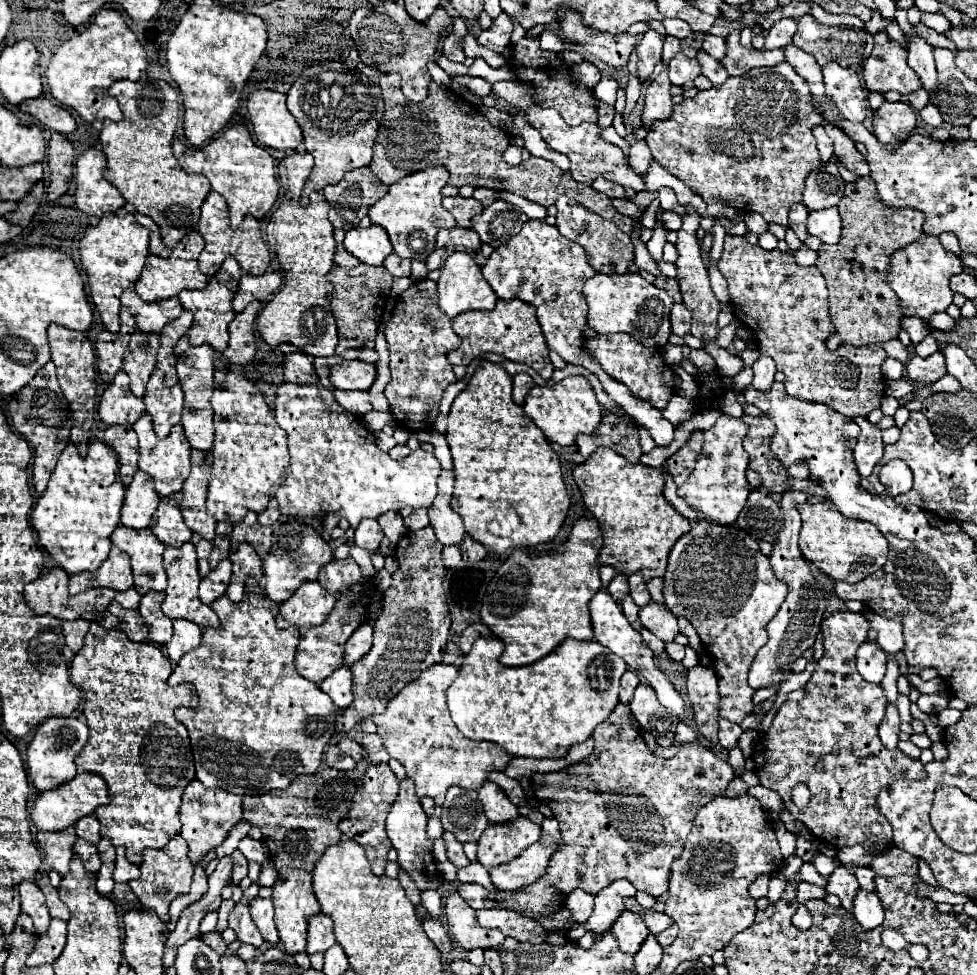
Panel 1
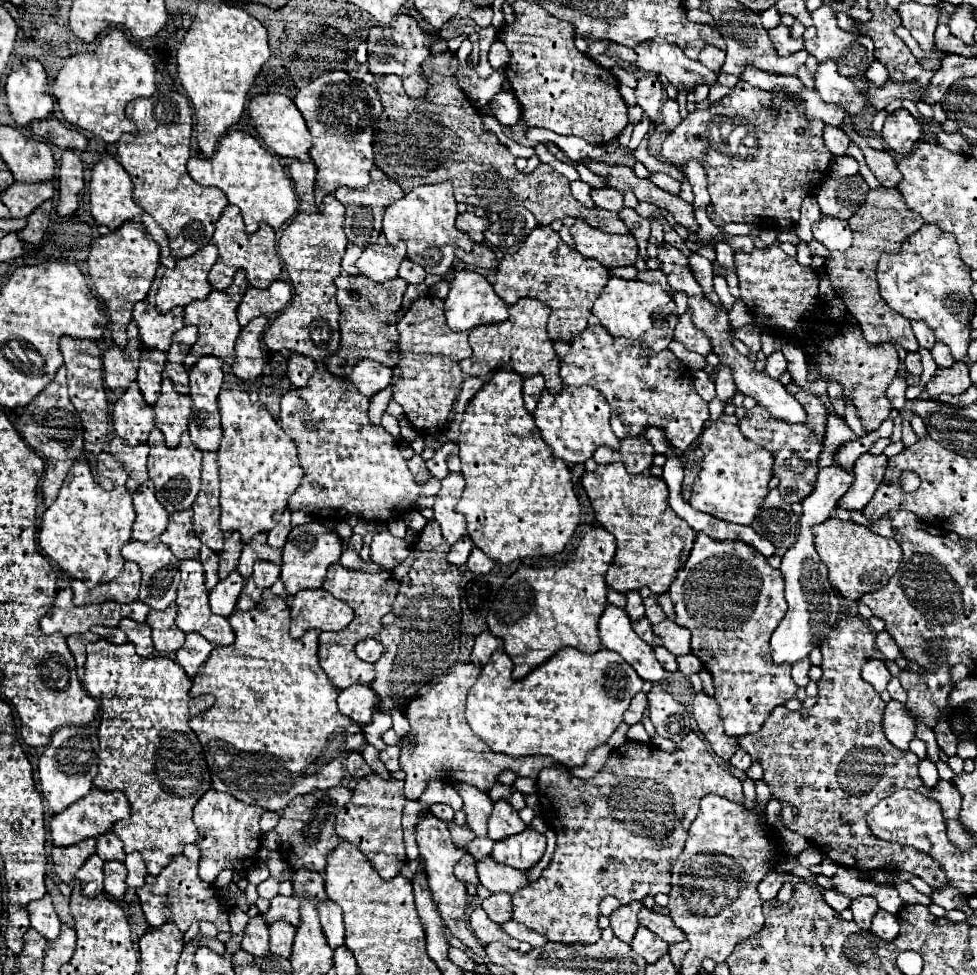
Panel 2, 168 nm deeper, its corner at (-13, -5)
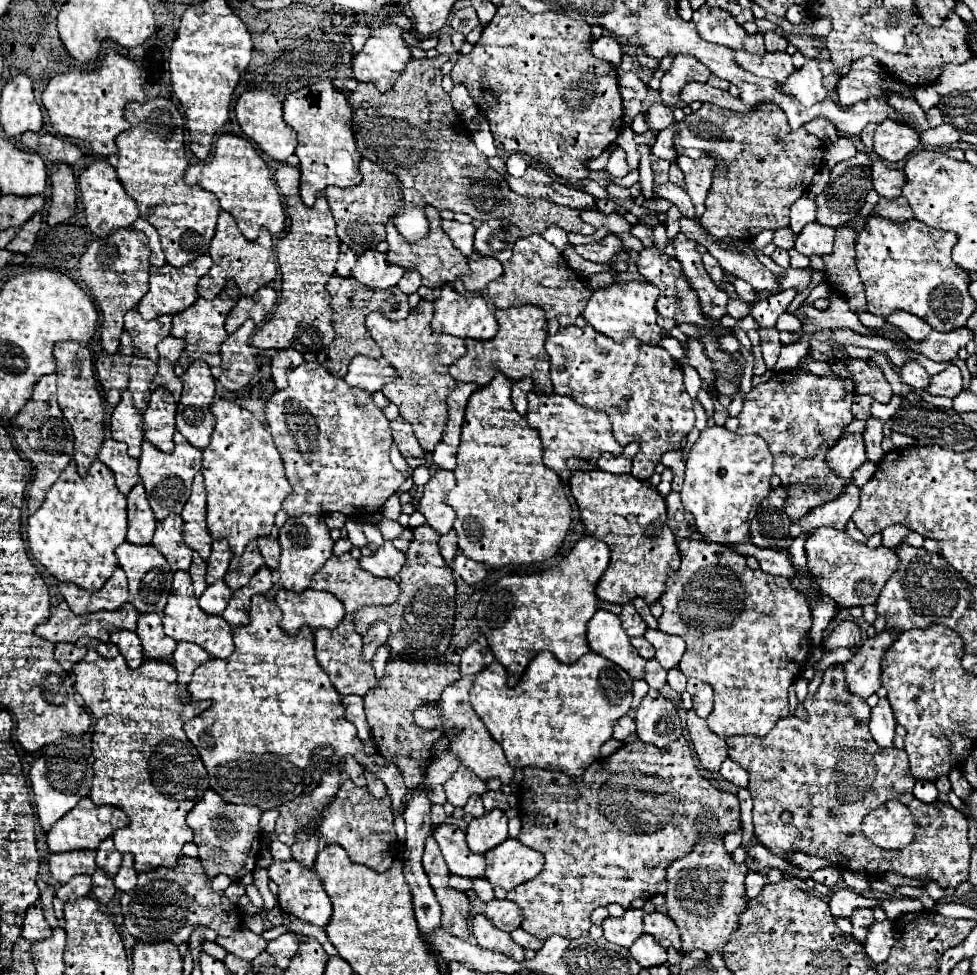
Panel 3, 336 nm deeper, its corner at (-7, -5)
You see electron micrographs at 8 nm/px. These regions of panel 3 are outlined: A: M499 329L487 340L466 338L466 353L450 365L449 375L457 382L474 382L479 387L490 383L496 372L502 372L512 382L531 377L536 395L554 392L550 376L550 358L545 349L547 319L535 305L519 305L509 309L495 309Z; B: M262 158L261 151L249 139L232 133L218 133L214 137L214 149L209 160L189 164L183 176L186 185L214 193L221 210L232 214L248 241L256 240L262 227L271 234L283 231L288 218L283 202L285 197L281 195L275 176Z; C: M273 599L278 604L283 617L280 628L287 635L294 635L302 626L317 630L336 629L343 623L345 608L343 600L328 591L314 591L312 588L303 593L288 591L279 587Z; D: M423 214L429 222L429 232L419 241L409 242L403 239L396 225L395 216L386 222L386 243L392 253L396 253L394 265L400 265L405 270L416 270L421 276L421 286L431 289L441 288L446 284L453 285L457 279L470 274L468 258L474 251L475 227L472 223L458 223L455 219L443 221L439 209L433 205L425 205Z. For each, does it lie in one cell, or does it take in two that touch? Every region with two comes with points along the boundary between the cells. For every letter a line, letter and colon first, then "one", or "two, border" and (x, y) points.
A: one
B: one
C: one
D: two, border (443, 221), (441, 228), (451, 242), (466, 257)

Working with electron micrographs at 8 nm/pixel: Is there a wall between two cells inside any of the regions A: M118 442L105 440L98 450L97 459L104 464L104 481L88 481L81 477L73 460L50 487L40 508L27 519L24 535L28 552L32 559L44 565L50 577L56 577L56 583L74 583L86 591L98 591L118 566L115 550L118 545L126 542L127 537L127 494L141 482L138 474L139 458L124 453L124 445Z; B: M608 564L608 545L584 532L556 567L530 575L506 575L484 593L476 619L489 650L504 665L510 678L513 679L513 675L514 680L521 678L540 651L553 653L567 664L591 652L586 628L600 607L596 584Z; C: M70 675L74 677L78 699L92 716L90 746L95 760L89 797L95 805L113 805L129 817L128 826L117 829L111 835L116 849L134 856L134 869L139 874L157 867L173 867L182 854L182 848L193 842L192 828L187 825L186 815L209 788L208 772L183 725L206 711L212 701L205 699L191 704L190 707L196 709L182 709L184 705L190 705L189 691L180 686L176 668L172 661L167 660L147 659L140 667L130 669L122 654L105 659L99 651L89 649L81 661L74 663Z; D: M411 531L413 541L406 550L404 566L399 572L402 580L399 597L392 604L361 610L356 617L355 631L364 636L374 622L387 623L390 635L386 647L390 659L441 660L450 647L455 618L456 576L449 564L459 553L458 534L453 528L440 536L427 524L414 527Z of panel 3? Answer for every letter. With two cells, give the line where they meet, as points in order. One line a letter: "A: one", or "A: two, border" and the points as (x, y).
A: two, border (104, 465), (114, 475), (115, 486), (126, 495)
B: one
C: one
D: two, border (440, 536), (438, 541), (440, 556), (448, 564)

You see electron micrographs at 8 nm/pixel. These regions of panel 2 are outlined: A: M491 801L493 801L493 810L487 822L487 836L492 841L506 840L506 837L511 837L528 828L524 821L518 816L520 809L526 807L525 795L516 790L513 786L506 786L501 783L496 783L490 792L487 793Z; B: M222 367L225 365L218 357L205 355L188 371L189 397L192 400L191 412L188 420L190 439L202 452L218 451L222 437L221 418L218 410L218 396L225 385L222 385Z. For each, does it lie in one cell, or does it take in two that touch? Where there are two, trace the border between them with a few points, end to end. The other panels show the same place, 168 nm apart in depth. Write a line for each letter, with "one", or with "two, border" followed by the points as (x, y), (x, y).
A: two, border (493, 802), (498, 799), (505, 800), (518, 811)
B: one

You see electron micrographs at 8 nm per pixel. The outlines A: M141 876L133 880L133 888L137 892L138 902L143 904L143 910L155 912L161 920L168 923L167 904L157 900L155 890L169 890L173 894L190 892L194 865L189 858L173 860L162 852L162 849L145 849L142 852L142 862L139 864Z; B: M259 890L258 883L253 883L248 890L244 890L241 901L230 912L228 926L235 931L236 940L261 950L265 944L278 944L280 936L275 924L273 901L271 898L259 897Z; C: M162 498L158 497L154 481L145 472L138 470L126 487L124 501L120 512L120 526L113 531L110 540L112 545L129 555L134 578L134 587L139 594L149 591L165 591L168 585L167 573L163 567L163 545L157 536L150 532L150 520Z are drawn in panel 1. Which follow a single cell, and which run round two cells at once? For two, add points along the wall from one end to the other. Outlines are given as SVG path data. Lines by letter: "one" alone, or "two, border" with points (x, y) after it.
A: one
B: two, border (257, 896), (249, 902), (248, 908), (253, 923), (260, 931), (266, 943)
C: two, border (120, 525), (137, 529), (147, 528)

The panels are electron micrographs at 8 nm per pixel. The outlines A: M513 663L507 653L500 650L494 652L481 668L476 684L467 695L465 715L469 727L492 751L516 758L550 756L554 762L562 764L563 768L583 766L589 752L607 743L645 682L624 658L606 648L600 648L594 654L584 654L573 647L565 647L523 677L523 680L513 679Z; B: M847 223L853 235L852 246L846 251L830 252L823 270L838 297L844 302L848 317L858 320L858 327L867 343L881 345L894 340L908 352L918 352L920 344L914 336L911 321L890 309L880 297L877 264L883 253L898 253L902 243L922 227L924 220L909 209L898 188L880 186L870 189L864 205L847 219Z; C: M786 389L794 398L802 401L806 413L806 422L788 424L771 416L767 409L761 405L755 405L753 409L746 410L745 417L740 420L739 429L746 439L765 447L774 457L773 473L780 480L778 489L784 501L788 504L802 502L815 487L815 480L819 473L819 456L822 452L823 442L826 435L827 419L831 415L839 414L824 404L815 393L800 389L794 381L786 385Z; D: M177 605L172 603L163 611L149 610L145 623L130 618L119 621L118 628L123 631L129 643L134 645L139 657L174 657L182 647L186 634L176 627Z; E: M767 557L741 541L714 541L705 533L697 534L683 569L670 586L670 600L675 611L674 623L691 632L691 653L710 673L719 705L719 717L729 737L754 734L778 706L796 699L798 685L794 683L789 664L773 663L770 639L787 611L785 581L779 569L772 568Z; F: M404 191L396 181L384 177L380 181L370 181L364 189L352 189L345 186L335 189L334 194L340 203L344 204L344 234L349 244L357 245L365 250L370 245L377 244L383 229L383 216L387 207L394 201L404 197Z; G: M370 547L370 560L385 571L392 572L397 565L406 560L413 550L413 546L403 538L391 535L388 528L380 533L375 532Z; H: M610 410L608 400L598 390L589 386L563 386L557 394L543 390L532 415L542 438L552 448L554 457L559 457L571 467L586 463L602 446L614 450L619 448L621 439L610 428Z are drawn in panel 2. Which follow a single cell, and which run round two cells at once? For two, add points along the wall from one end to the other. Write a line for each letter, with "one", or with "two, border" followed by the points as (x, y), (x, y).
A: one
B: one
C: one
D: two, border (145, 621), (150, 629), (152, 645), (156, 654)
E: one
F: one
G: one
H: one

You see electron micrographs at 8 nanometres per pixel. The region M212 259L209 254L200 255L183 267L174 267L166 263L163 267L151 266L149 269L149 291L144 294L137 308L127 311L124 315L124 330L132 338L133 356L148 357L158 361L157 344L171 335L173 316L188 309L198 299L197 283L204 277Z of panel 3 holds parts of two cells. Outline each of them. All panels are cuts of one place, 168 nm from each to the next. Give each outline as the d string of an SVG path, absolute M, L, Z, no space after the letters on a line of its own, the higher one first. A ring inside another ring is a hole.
M209 254L200 255L194 261L188 262L183 267L174 267L166 263L163 267L151 266L149 269L149 291L144 294L142 300L137 305L137 311L144 319L152 320L160 315L176 315L188 309L196 299L198 299L197 283L204 277L210 266L212 259Z
M137 308L127 311L124 315L124 330L132 338L133 356L148 357L158 361L157 344L171 335L173 315L166 314L147 320L140 315Z

